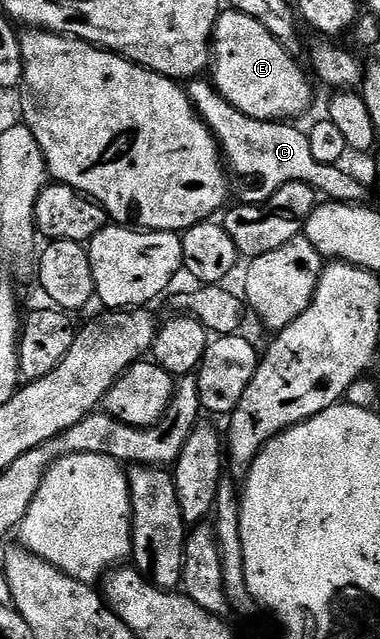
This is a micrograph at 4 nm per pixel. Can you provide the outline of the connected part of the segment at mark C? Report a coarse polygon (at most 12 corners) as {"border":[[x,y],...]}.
{"border":[[206,78],[185,90],[232,176],[264,203],[308,183],[337,203],[363,187],[313,157],[291,121],[254,119]]}

